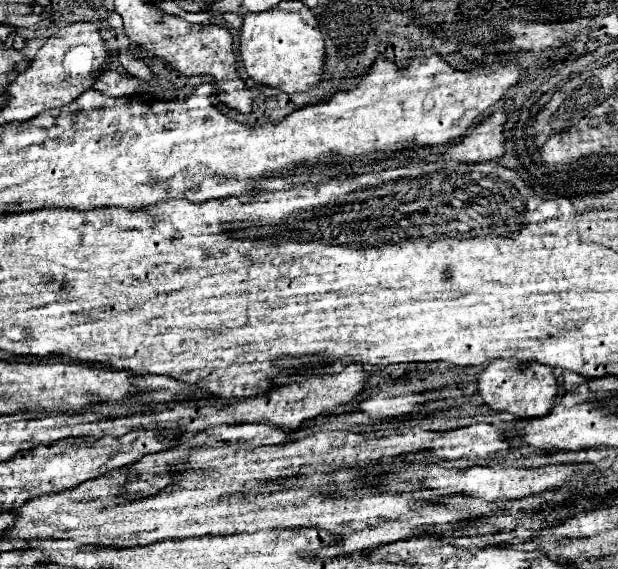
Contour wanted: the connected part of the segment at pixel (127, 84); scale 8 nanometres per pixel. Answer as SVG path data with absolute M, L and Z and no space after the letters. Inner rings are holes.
M108 71L100 77L100 81L96 81L96 91L104 93L106 97L130 97L138 91L140 81L134 77L122 77L116 71Z

